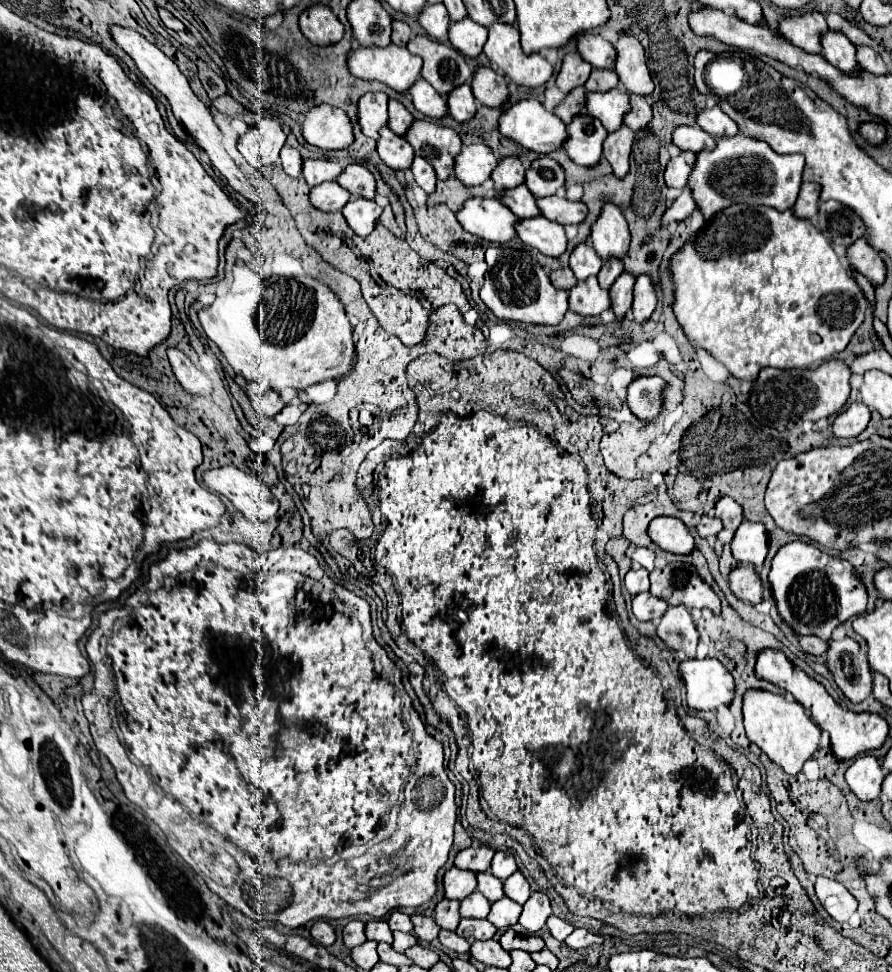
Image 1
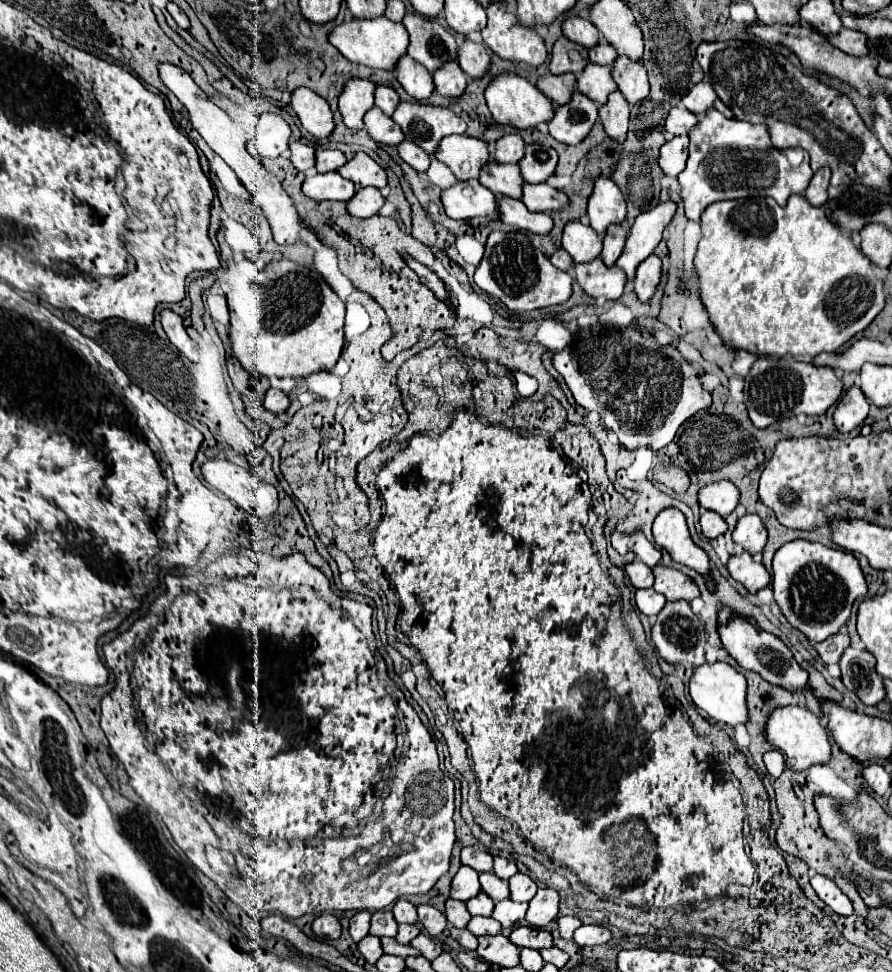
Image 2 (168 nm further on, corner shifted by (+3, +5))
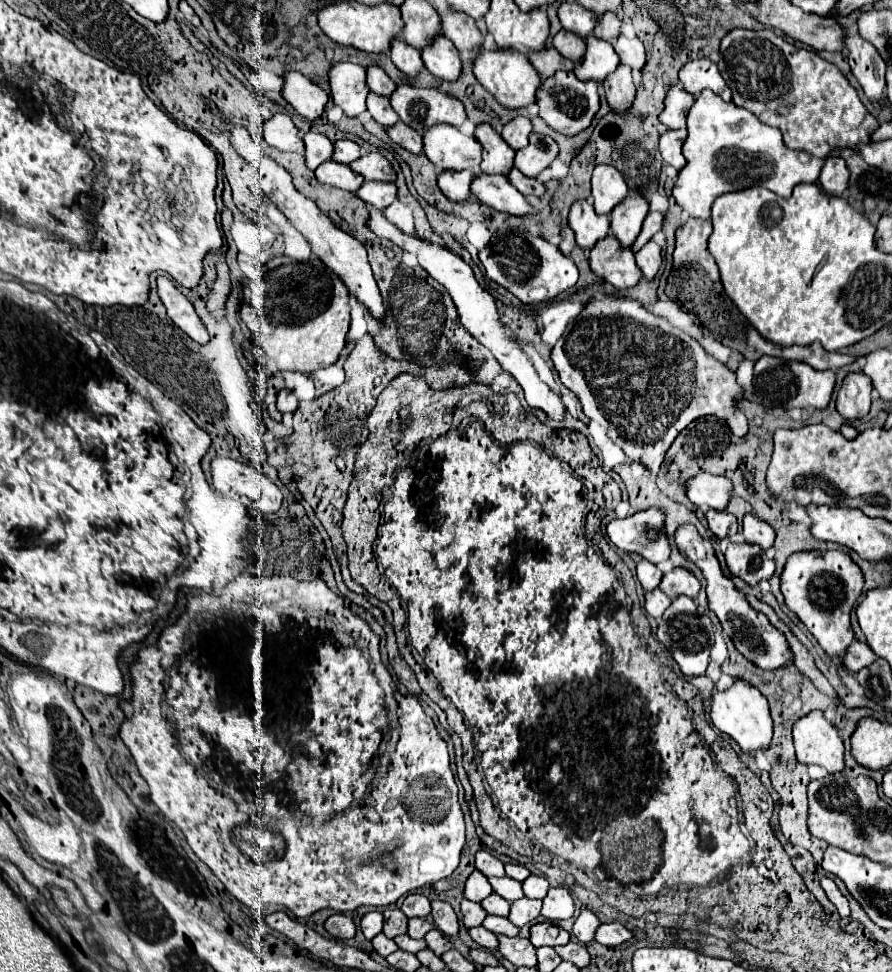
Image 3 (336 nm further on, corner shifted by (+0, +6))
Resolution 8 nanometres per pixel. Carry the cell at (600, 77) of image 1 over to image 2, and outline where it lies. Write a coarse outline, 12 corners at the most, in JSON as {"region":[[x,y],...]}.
{"region":[[600,41],[588,53],[590,63],[612,67],[618,57],[614,47]]}

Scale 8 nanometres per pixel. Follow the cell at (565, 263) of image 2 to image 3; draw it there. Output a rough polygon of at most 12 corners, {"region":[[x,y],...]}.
{"region":[[569,226],[561,230],[561,252],[565,256],[575,248],[573,230]]}

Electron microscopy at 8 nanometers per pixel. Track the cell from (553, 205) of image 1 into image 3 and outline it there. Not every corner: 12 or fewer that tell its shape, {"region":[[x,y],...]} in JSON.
{"region":[[511,168],[507,180],[525,196],[543,196],[545,186]]}

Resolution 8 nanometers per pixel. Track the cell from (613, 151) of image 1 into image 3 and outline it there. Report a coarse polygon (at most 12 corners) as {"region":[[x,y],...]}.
{"region":[[629,66],[603,82],[611,110],[621,114],[635,98]]}

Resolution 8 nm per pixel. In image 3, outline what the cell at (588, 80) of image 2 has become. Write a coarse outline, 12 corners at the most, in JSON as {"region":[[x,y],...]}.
{"region":[[589,34],[579,80],[603,82],[619,66],[609,42]]}

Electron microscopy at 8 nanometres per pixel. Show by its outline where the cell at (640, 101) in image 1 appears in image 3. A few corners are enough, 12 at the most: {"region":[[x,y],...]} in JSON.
{"region":[[619,34],[613,48],[621,62],[639,72],[645,48],[637,36]]}

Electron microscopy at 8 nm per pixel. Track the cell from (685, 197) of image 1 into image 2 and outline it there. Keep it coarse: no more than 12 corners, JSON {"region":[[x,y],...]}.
{"region":[[666,201],[640,213],[616,261],[632,283],[676,213]]}

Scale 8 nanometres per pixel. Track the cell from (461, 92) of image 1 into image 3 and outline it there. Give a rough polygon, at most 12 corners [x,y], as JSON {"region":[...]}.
{"region":[[445,36],[421,50],[427,70],[443,80],[461,72],[459,52]]}

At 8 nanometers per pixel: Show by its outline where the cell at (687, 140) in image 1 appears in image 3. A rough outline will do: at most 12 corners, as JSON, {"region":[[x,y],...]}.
{"region":[[677,84],[667,90],[661,124],[685,128],[693,96]]}

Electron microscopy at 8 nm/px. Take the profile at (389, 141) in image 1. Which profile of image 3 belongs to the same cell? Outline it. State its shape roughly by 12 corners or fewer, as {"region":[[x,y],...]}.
{"region":[[367,94],[367,110],[381,126],[393,126],[399,116],[389,98]]}

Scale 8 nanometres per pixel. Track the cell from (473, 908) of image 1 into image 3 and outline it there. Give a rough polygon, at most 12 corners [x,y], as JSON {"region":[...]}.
{"region":[[499,894],[487,896],[481,904],[489,914],[507,916],[511,904]]}

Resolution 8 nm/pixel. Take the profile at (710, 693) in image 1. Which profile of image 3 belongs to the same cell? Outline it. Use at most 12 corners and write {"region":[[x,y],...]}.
{"region":[[743,680],[713,692],[711,722],[745,754],[767,750],[767,698]]}

